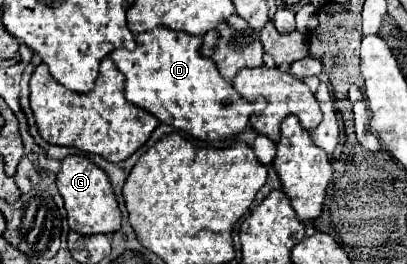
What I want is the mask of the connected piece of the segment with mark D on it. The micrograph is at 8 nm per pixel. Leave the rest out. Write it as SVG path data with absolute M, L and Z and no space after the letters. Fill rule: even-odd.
M154 27L152 31L144 31L144 33L136 35L136 49L134 51L116 49L110 57L116 63L116 67L124 73L124 79L126 79L124 93L132 105L152 113L158 121L172 125L176 129L182 129L200 141L218 141L218 139L234 137L244 131L244 127L248 125L248 117L252 113L263 111L267 102L263 97L259 97L254 102L246 101L244 97L240 97L234 91L232 83L222 79L214 61L202 55L200 47L202 47L202 37L198 37L198 35L188 35L182 31L176 33L166 27Z

